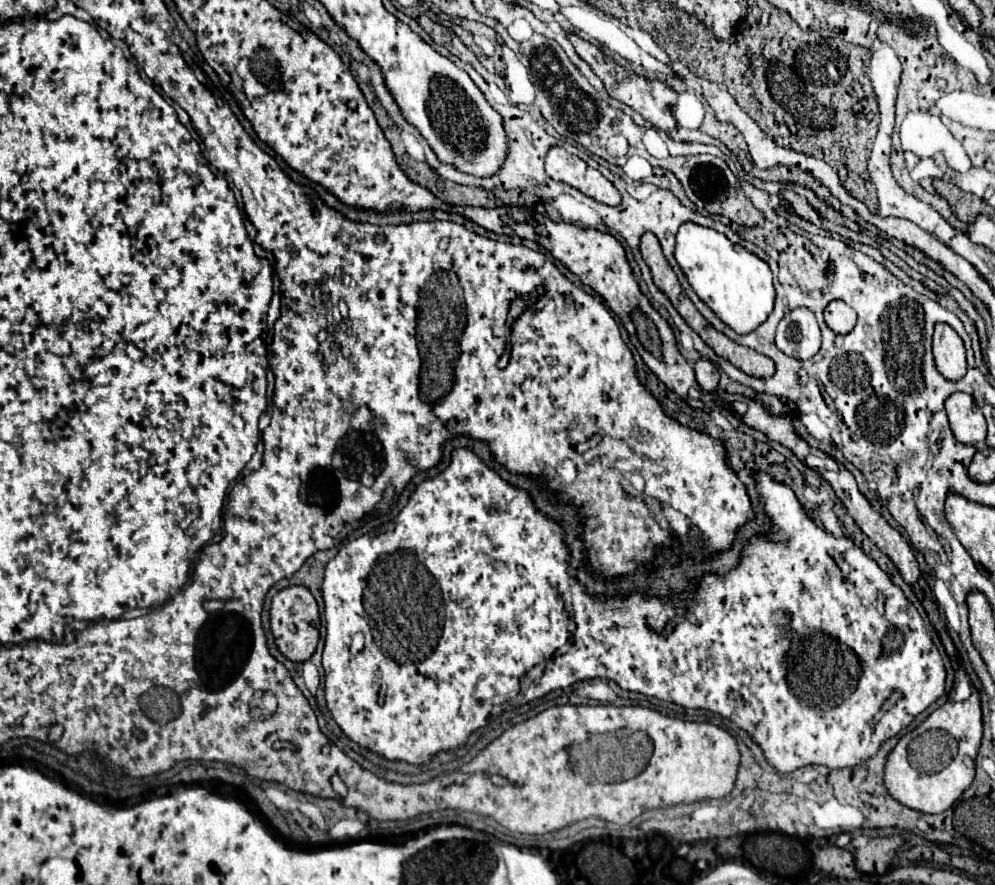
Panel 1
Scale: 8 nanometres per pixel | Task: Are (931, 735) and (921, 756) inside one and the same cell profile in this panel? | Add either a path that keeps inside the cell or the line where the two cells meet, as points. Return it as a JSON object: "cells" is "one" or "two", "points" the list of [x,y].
{"cells":"one","points":[[926,748]]}

